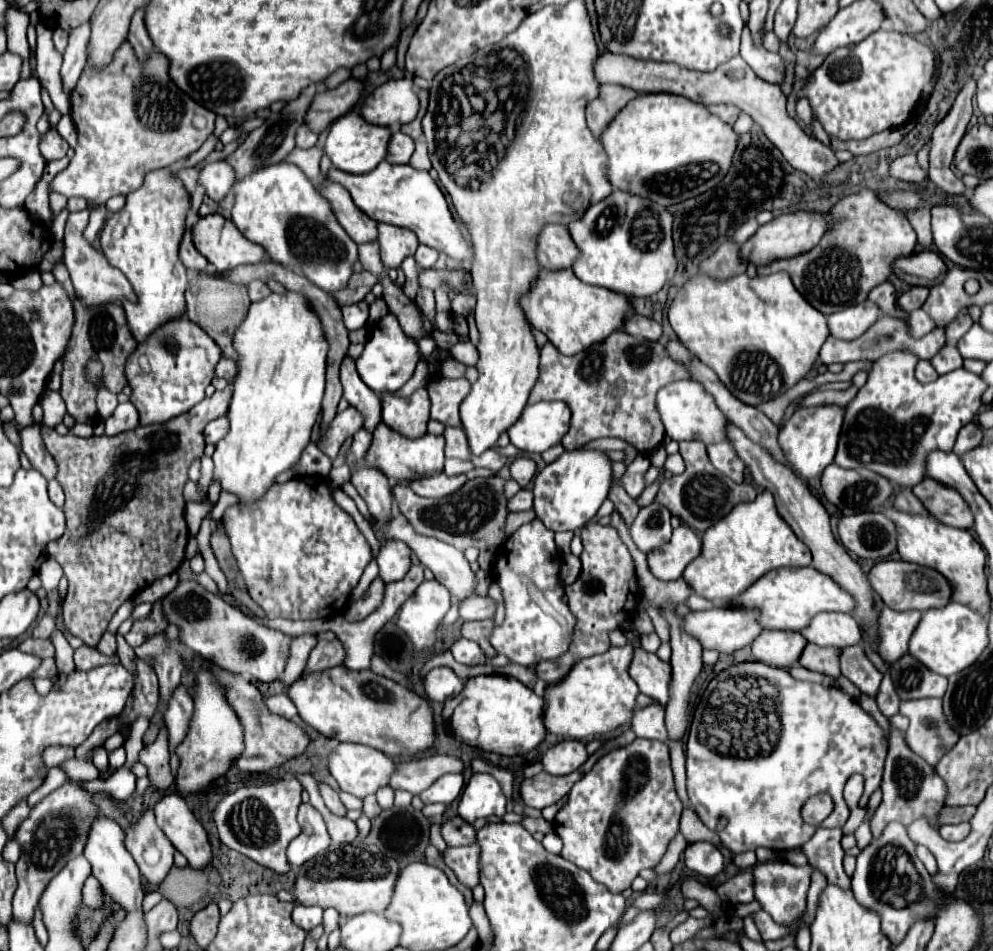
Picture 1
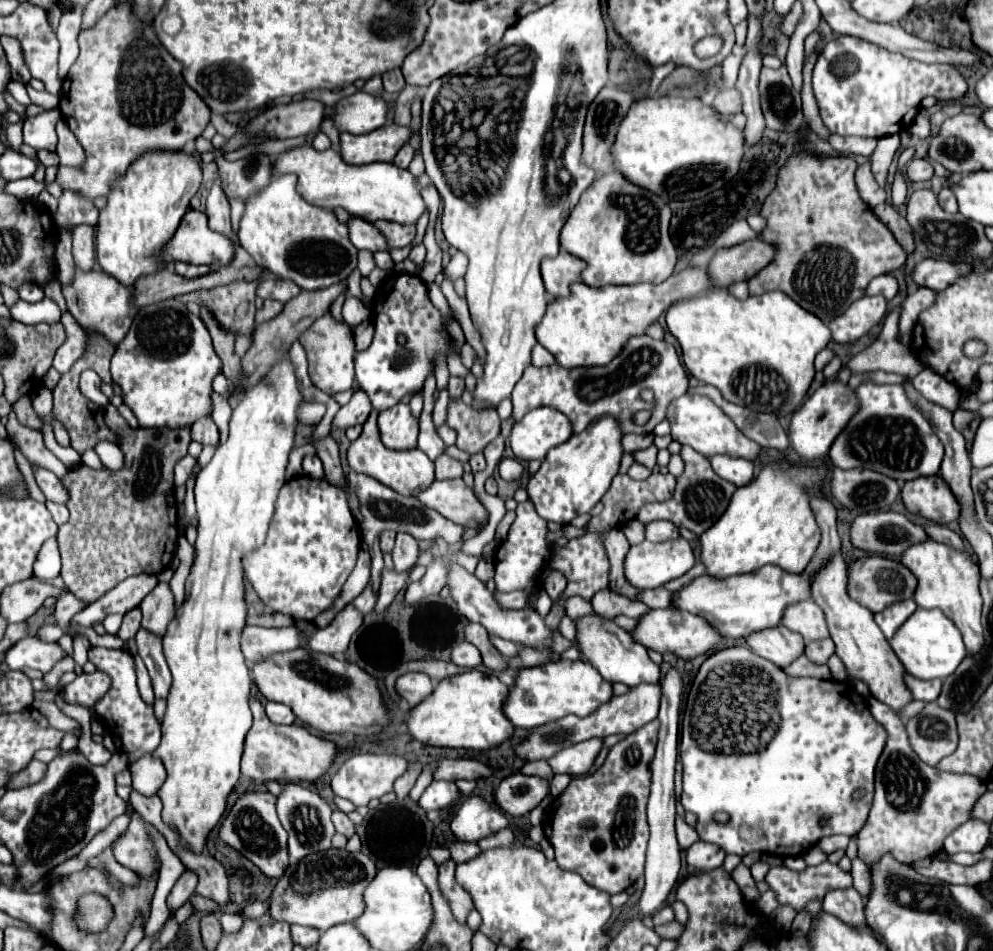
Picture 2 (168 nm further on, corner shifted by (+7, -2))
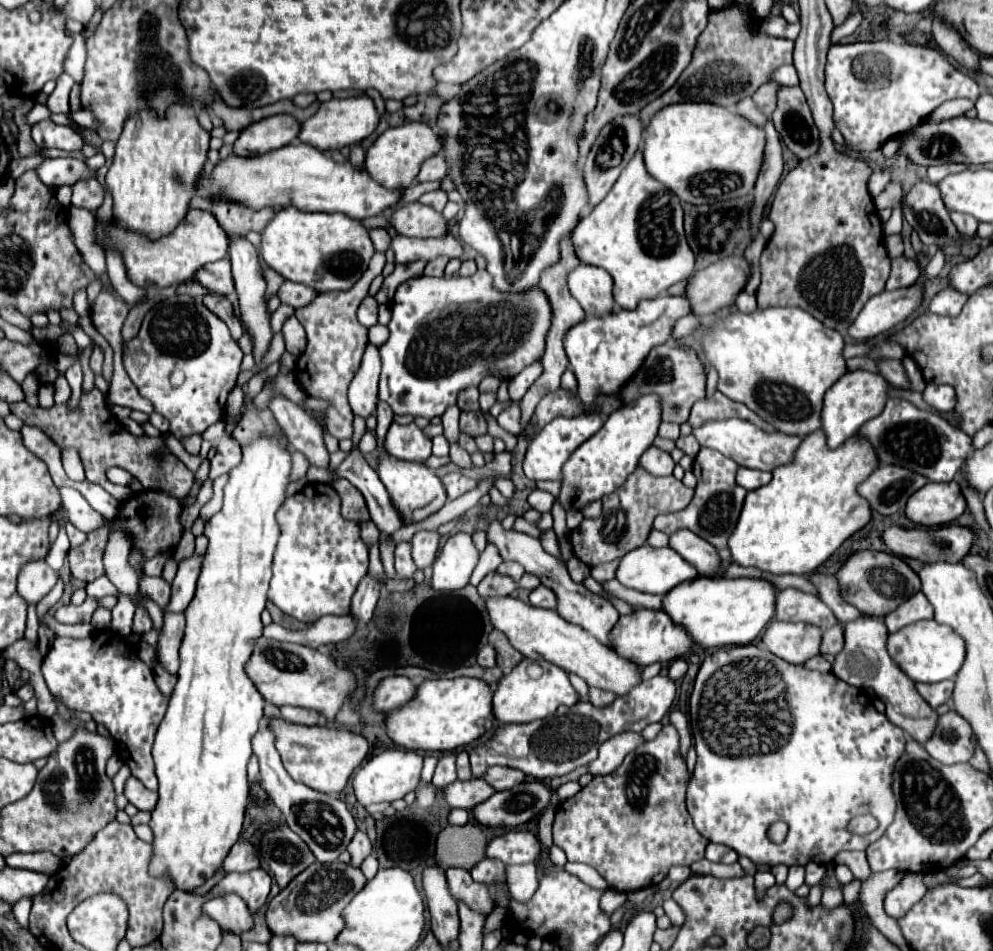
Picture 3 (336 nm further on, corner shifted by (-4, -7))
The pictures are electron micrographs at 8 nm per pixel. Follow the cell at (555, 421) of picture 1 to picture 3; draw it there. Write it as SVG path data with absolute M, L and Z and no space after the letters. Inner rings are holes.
M590 413L586 417L556 417L544 429L540 429L534 439L530 439L526 457L524 457L524 475L532 481L560 479L562 465L566 463L566 459L574 453L578 445L582 445L590 435L594 435L602 425L604 425L604 419L590 417Z

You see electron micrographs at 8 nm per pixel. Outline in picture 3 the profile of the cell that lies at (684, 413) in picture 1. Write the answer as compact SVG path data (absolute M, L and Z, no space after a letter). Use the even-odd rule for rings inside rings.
M738 417L710 419L704 425L696 427L692 433L694 433L696 441L700 443L700 447L720 451L724 457L736 461L738 465L750 467L750 469L760 469L760 471L772 471L772 469L776 469L776 465L790 463L796 447L802 441L800 437L794 437L794 435L766 433L766 431L758 429L756 425L752 425L752 423L744 421L744 419L738 419Z

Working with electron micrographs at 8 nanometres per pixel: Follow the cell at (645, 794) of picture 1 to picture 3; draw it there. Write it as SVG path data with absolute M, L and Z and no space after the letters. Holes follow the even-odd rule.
M666 723L656 739L646 741L636 751L628 753L614 773L594 777L580 793L558 805L554 821L554 843L564 849L568 861L592 865L614 891L630 893L658 885L666 877L670 865L692 865L694 861L704 859L704 849L708 845L706 837L696 831L686 811L688 777L690 775L686 763L680 757L678 731L674 725Z

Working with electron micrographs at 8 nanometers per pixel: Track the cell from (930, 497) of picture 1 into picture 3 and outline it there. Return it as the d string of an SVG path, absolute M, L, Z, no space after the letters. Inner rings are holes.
M956 481L926 483L906 505L906 515L918 525L946 525L966 511L966 501Z

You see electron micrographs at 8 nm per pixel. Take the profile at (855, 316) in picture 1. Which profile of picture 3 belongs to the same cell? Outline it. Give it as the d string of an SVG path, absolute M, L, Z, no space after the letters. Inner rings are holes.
M918 285L896 291L882 291L864 305L856 321L850 325L848 335L854 341L868 341L880 333L886 333L902 323L920 305L920 301L922 291Z

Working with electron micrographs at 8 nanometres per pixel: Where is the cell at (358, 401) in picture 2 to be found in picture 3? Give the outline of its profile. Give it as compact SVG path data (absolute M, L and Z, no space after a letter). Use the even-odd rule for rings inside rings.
M368 345L360 371L356 373L354 381L348 389L348 401L352 413L358 417L368 419L378 405L378 375L380 375L380 357L378 347Z

